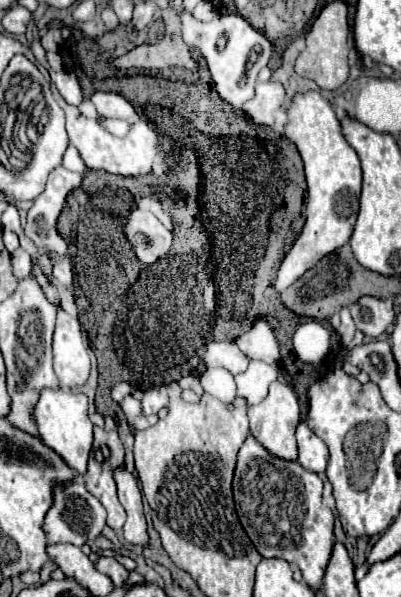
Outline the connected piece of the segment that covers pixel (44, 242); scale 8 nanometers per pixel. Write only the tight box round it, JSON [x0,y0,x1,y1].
[23,167,83,281]

